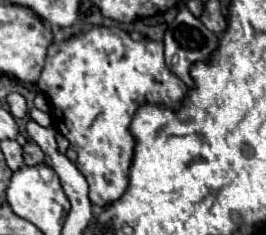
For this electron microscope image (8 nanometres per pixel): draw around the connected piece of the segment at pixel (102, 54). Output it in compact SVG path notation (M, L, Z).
M92 28L82 36L52 44L48 48L38 88L48 98L52 126L66 136L78 152L76 168L84 174L90 186L90 202L104 208L106 204L120 200L128 188L130 160L134 160L134 136L130 136L130 120L138 110L138 104L182 104L182 96L186 96L188 86L166 68L162 42L136 42L120 28Z

